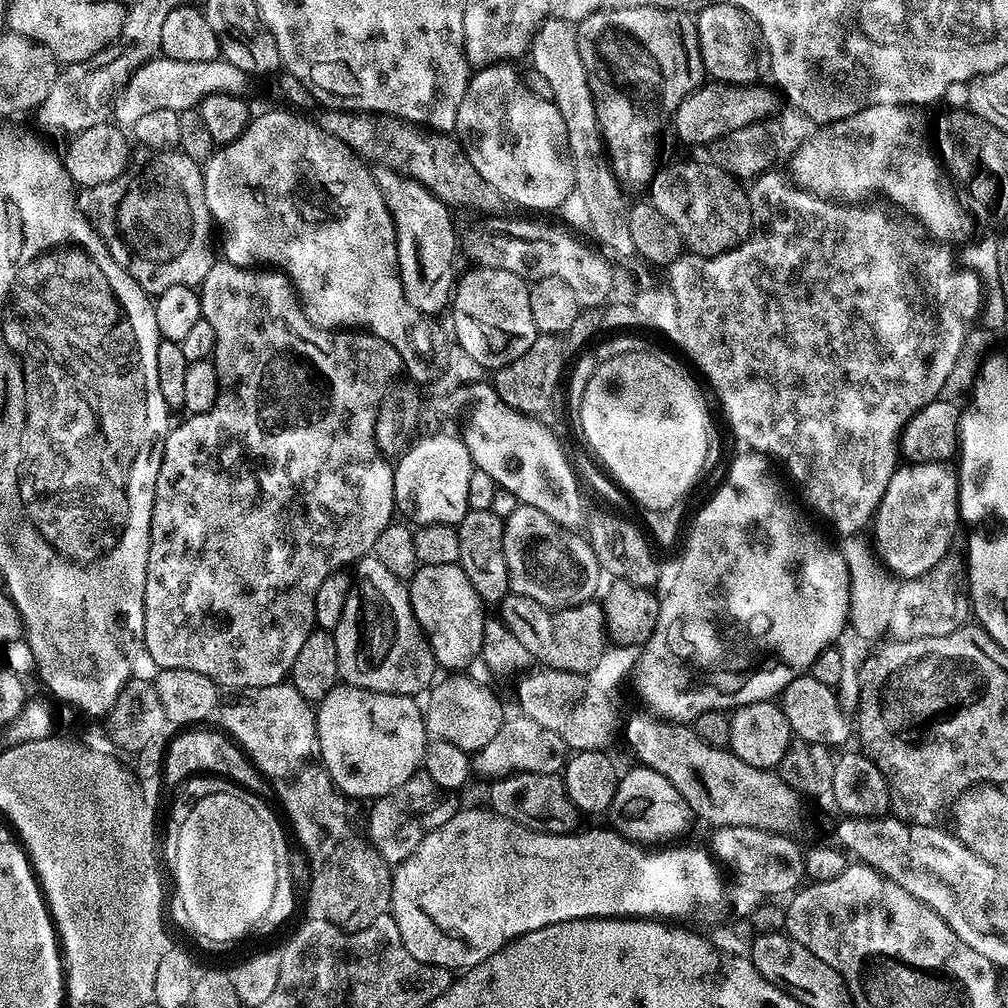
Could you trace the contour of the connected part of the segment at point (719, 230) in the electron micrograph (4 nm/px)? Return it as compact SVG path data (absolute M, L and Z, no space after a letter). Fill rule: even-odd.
M684 160L681 164L668 164L665 168L663 165L650 181L650 203L658 210L658 214L662 214L662 218L666 218L666 222L670 222L670 226L674 226L674 230L678 230L684 240L685 249L697 256L716 256L719 252L736 248L746 239L752 228L745 185L714 162L707 163L703 164L700 160Z

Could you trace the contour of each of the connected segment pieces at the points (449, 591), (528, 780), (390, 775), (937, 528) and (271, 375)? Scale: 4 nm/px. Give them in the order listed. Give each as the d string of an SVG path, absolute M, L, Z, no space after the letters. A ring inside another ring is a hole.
M459 563L450 566L421 564L406 587L414 618L420 623L437 665L441 669L448 668L444 670L467 669L464 667L480 655L486 605L474 586L470 586L470 578L466 578Z
M513 772L491 781L488 800L491 811L510 818L535 832L571 832L577 827L576 807L568 800L563 779L559 775Z
M343 682L318 702L316 713L316 743L318 756L324 759L323 770L335 789L353 800L371 802L398 790L410 777L421 771L424 751L428 749L428 729L424 726L421 705L411 696L395 696L355 688Z
M901 463L886 486L886 494L878 502L876 512L870 521L871 543L880 564L893 577L901 581L918 578L938 566L945 556L953 551L952 539L956 536L956 524L960 519L960 491L956 486L955 471L947 463L909 464Z
M216 262L213 263L210 274L206 274L204 281L198 286L198 291L200 294L201 317L206 322L210 322L210 326L214 328L216 345L212 350L210 359L216 371L219 389L217 390L216 401L210 406L210 410L191 413L187 418L184 418L188 420L182 421L177 428L175 425L164 438L164 453L158 470L158 482L156 483L154 506L150 518L150 554L148 555L146 598L144 599L144 652L146 656L149 656L156 663L155 667L157 669L198 670L198 674L206 674L206 678L210 678L224 690L228 690L228 688L247 690L249 688L261 688L262 686L274 686L275 684L285 683L289 679L298 649L306 643L306 638L310 638L310 634L316 628L314 594L318 594L318 586L322 586L322 582L326 582L326 578L330 578L332 572L347 569L349 566L355 565L361 556L369 555L374 542L378 542L378 534L382 534L382 530L386 530L386 526L393 523L394 513L396 512L394 478L392 477L393 465L386 462L375 444L375 419L378 418L380 404L393 387L391 384L395 382L396 375L401 375L402 365L398 350L394 350L394 346L390 346L390 342L372 335L371 332L363 330L329 330L314 327L308 321L303 308L300 306L300 298L296 295L296 289L293 288L292 281L279 270L238 268L227 262Z

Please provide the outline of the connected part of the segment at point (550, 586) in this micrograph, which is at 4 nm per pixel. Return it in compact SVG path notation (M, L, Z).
M520 504L504 521L504 553L508 587L517 596L534 598L547 608L568 608L581 603L580 568L560 541L561 529L542 510Z

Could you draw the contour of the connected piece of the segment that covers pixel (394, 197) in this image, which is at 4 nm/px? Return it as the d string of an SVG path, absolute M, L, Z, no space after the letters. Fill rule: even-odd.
M372 168L372 176L376 179L378 190L382 190L382 198L392 215L396 227L396 249L398 250L398 266L400 267L400 281L402 290L410 302L425 314L440 311L449 303L450 293L454 288L452 276L452 259L456 256L456 228L452 225L452 216L448 205L438 199L426 186L419 181L405 175L403 171L391 168Z

